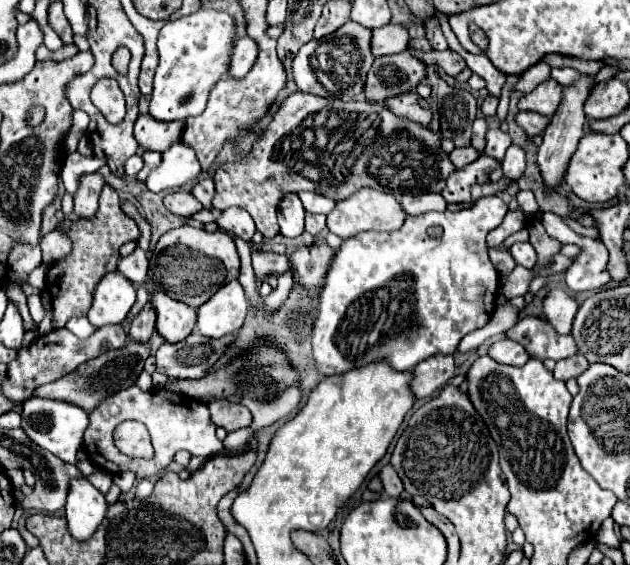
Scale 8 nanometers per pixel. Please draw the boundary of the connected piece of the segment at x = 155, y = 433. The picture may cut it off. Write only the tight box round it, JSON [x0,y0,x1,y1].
[83,384,223,478]

